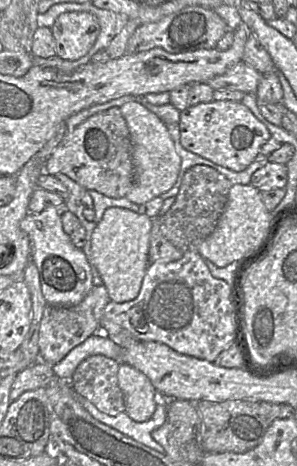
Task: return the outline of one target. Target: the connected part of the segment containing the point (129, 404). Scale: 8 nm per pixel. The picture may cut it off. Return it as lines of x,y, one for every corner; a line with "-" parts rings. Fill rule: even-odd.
120,364
118,385
124,396
125,413
136,422
149,420
160,401
149,378
131,365

